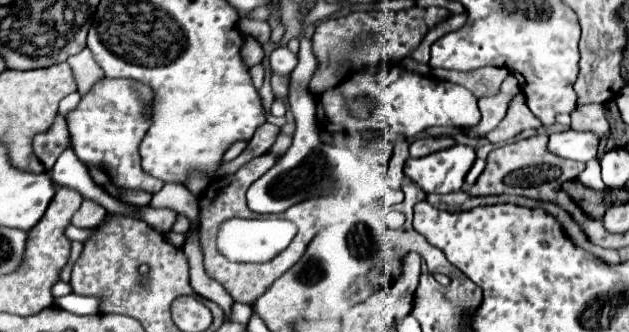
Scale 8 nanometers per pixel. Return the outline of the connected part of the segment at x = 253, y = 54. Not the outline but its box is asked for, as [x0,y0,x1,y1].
[241,38,263,68]

